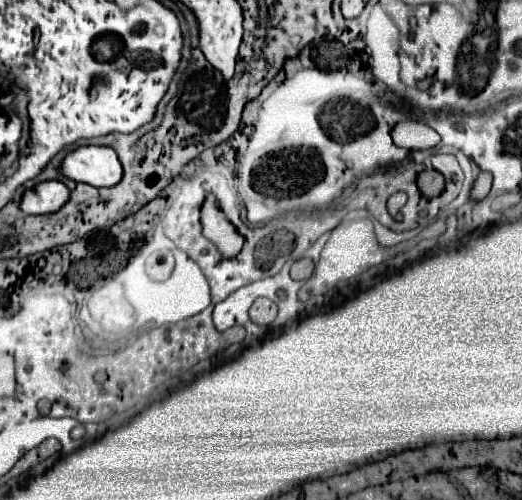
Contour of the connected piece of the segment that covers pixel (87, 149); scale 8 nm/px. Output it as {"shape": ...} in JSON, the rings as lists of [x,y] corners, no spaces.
{"shape":[[[82,145],[66,153],[58,173],[92,187],[112,187],[122,179],[122,167],[112,147]]]}

